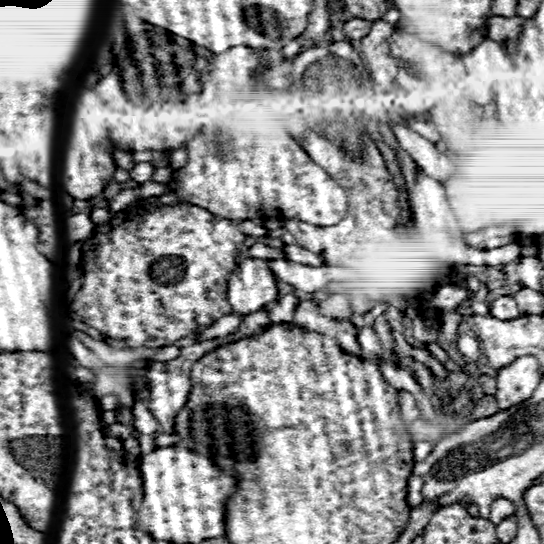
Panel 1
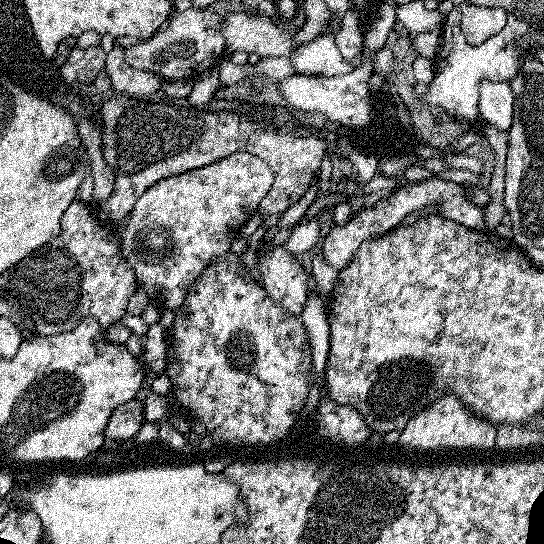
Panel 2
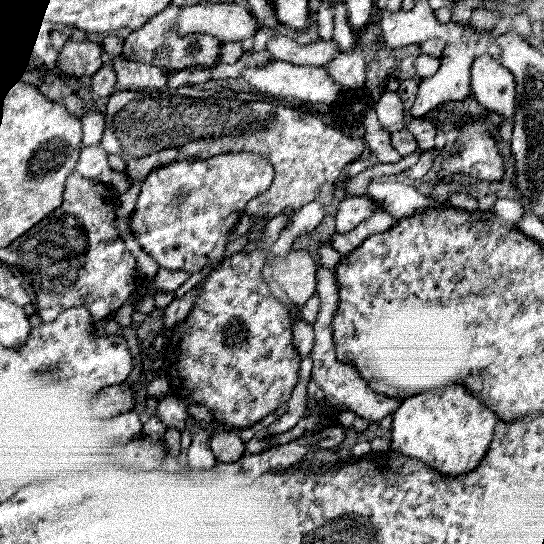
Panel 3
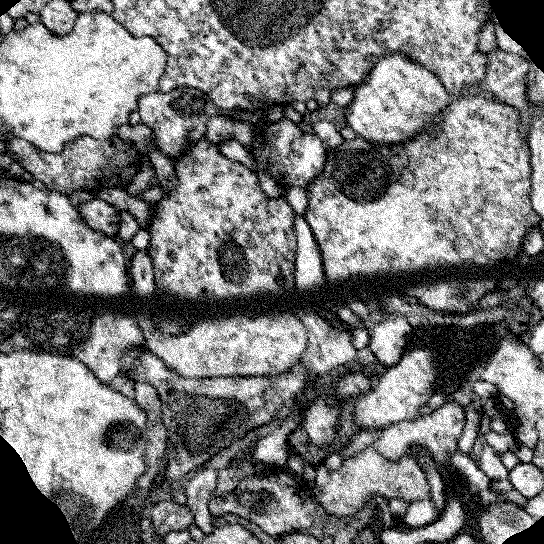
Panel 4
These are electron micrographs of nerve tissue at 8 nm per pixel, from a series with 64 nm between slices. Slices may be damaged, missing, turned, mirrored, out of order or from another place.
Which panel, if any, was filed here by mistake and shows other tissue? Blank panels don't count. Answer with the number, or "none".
none

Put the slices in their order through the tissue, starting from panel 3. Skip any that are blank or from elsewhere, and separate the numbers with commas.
3, 1, 2, 4

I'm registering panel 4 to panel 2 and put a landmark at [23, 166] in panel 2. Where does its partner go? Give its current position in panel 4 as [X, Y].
[77, 449]

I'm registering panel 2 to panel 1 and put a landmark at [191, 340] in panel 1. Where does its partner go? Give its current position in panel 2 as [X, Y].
[308, 382]

